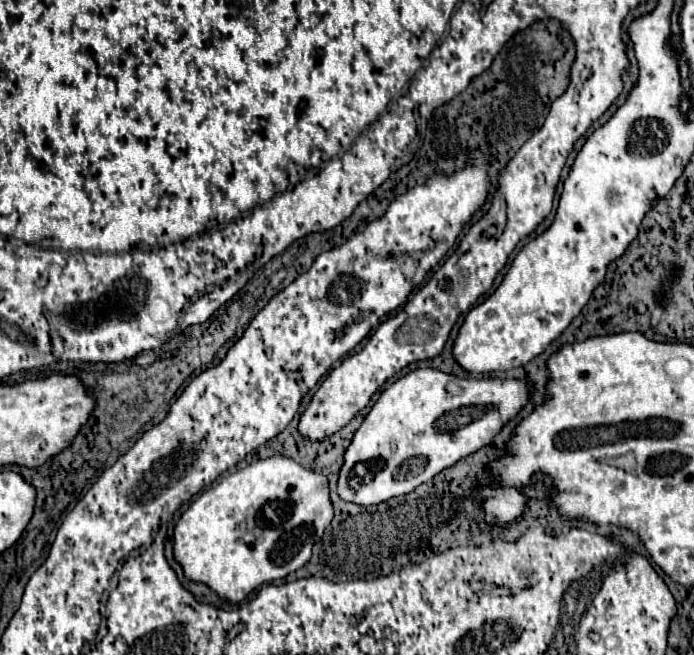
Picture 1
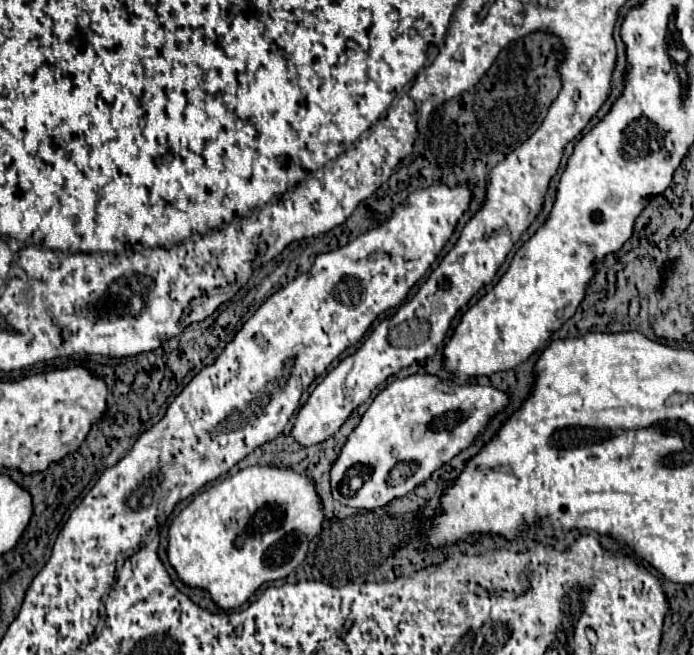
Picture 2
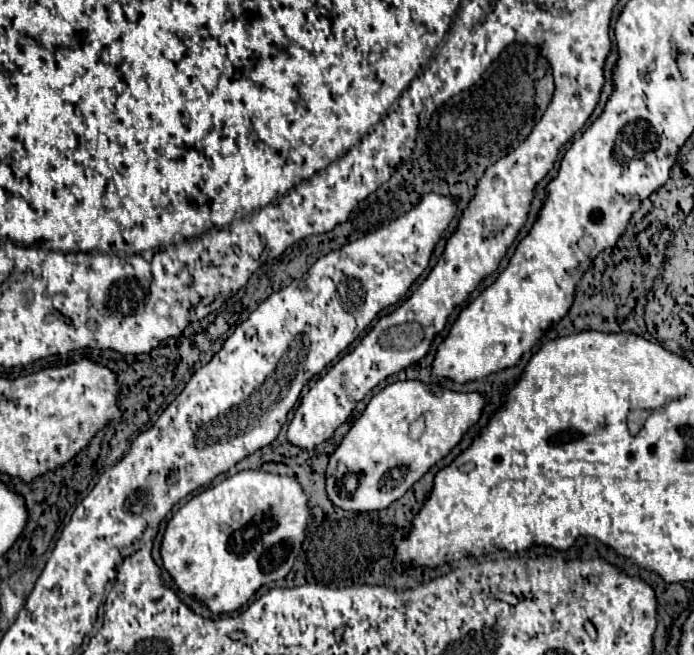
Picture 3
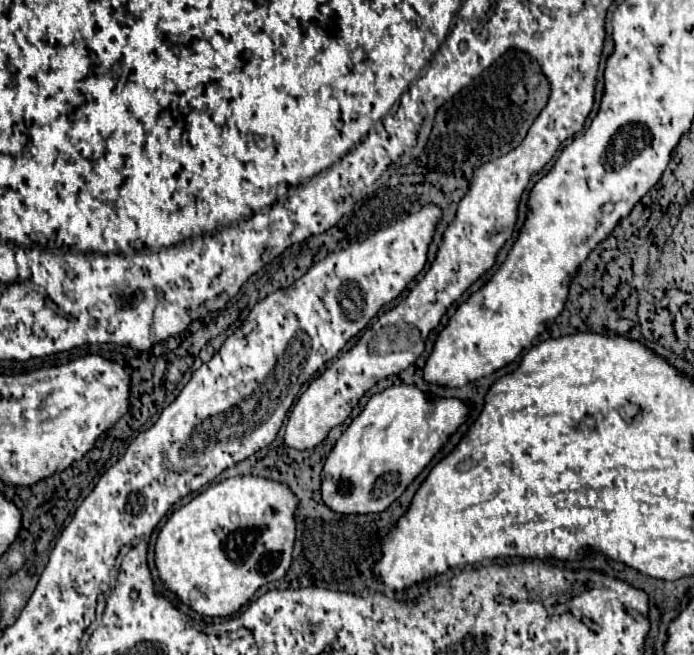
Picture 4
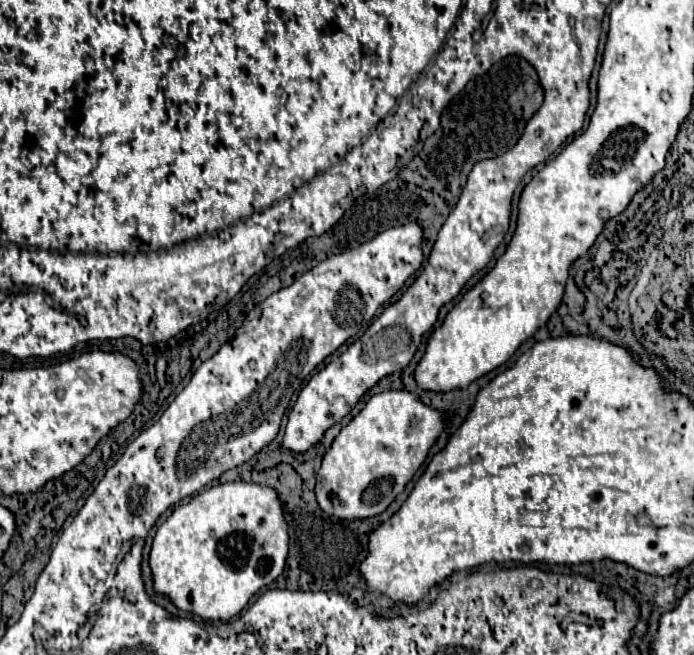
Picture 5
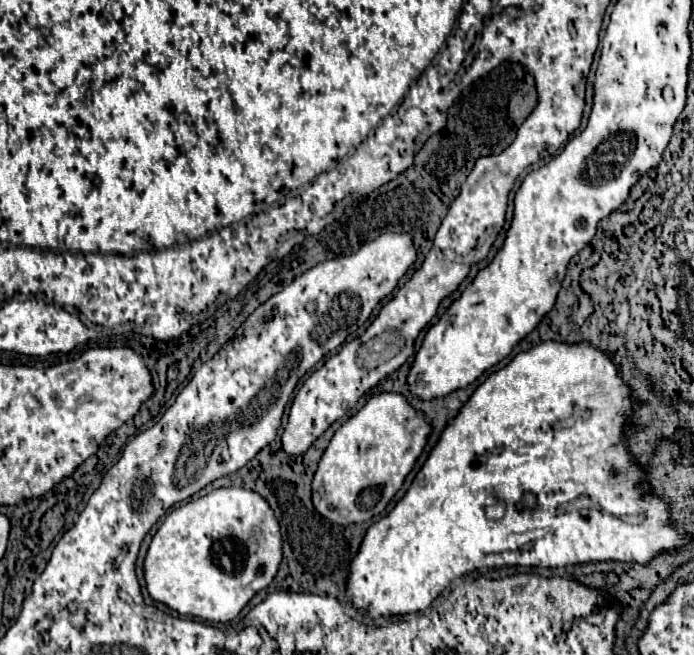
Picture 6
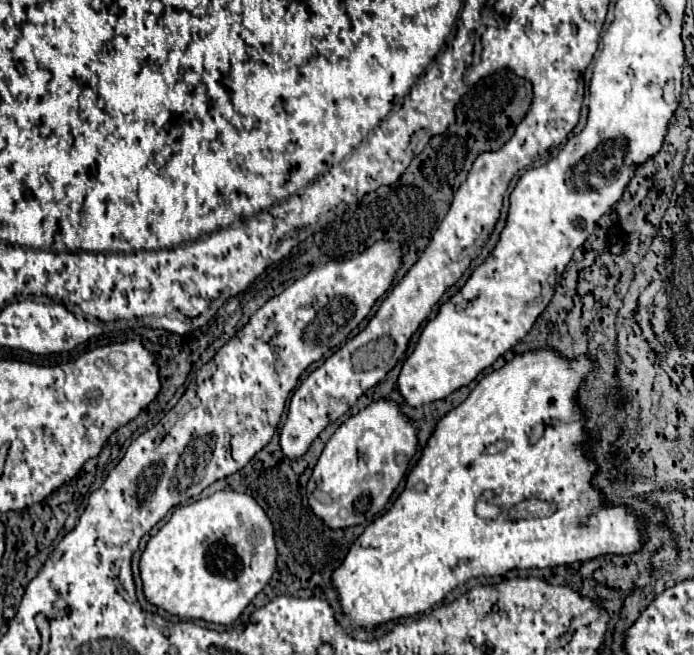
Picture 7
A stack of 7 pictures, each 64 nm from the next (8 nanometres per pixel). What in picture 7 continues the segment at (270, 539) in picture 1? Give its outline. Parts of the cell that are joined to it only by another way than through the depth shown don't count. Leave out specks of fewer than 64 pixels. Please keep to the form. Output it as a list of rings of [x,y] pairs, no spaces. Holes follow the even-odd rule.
[[[222,490],[188,506],[178,506],[172,518],[152,536],[140,558],[140,578],[146,600],[182,620],[204,620],[212,624],[232,624],[250,600],[268,584],[276,568],[274,528],[258,502],[240,492]]]

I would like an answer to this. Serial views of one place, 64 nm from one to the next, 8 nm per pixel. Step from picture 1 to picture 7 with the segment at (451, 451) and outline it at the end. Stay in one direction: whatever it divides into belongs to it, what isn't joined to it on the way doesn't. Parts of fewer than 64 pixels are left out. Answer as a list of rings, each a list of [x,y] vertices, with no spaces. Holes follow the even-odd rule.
[[[378,400],[350,416],[328,440],[322,450],[318,464],[312,470],[312,476],[306,484],[306,496],[310,510],[324,522],[328,528],[346,528],[362,522],[370,522],[388,502],[394,488],[400,484],[410,458],[416,452],[416,430],[408,422],[406,416],[400,414],[398,404],[390,400]]]

